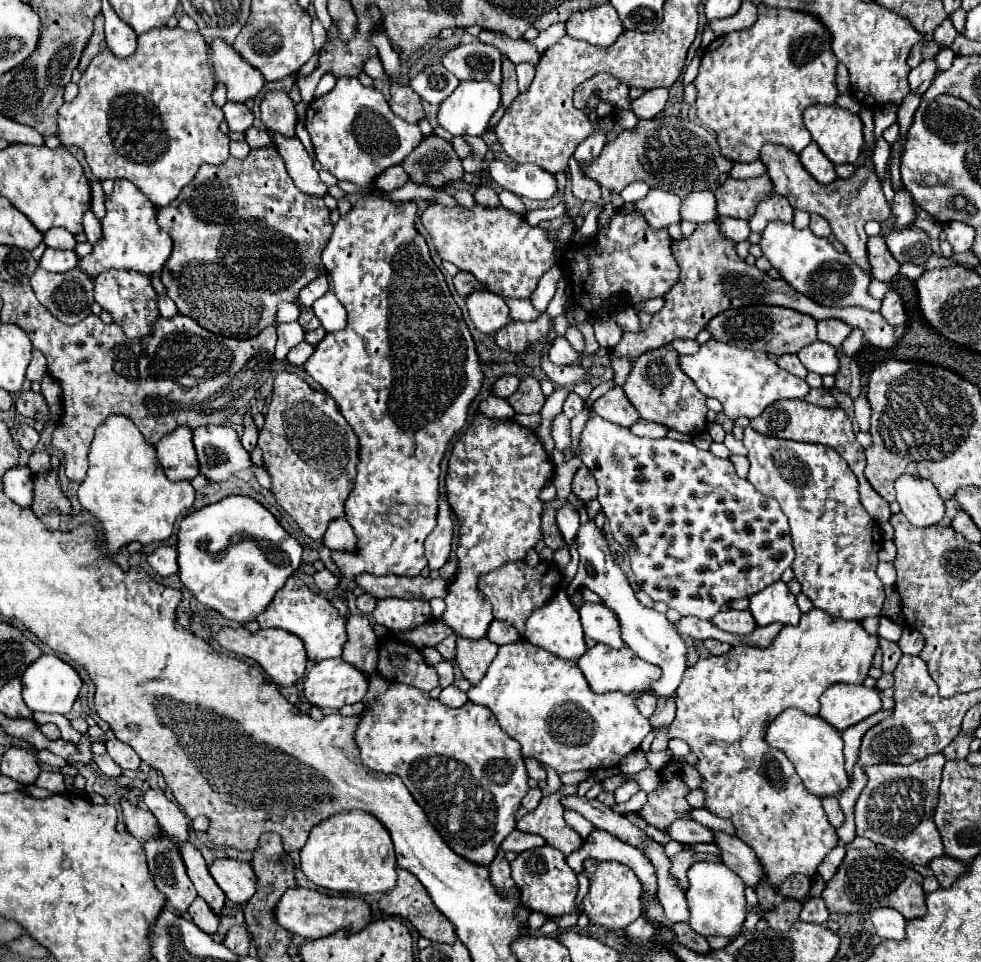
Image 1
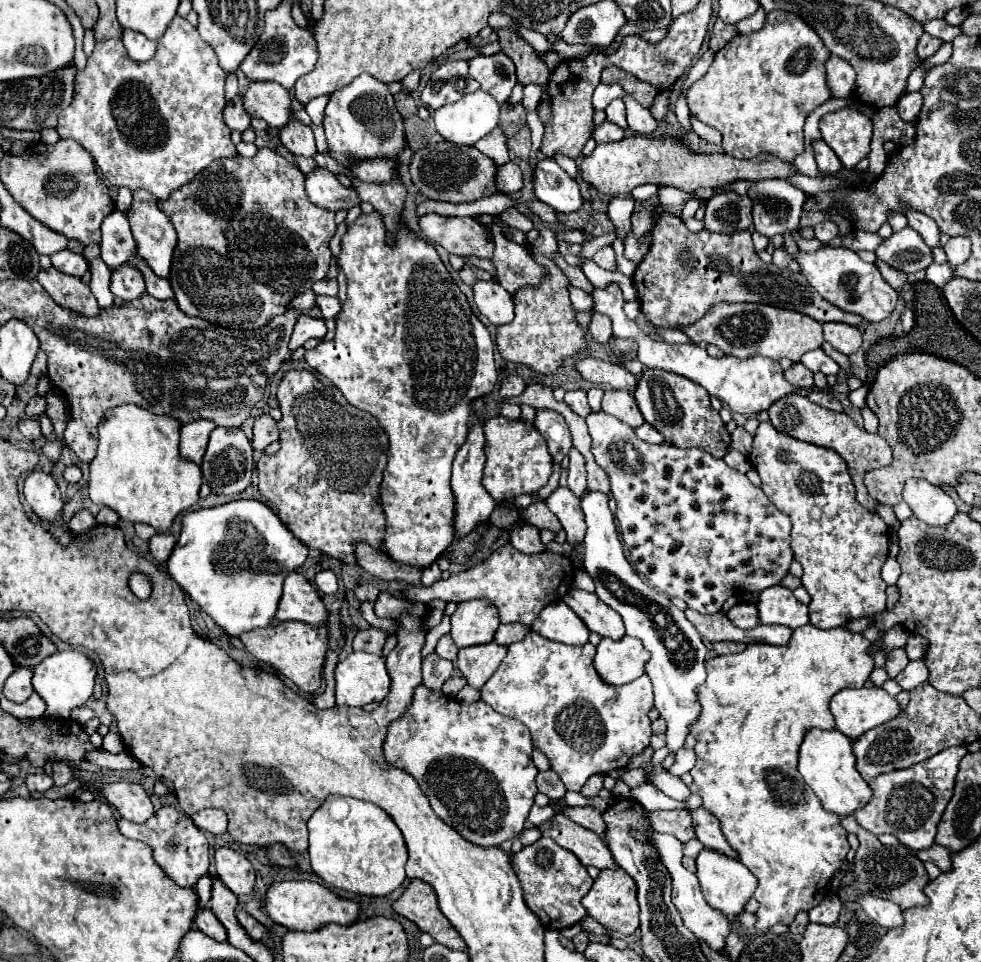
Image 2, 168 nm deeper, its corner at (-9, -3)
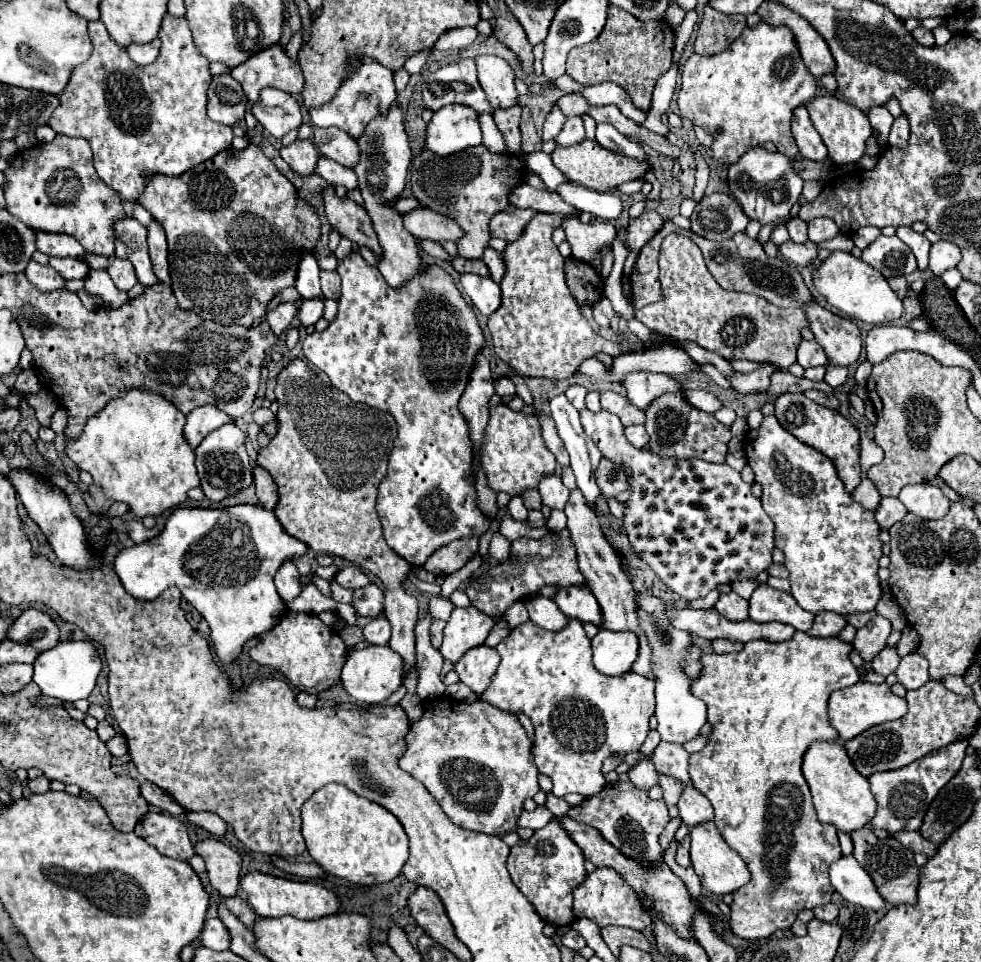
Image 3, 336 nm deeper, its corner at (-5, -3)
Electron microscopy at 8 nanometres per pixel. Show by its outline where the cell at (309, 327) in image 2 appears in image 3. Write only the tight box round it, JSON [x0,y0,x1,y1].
[300,298,324,326]

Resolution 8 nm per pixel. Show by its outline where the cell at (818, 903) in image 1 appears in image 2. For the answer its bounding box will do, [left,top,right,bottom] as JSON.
[810,896,842,926]

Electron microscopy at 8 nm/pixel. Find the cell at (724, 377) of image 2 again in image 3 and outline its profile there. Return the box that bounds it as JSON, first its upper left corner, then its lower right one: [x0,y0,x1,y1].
[730,364,774,394]

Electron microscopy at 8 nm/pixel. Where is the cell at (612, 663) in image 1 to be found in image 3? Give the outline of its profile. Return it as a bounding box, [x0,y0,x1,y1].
[592,630,636,674]

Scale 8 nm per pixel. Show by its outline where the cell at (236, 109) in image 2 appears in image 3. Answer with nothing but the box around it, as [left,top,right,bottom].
[208,74,248,126]

